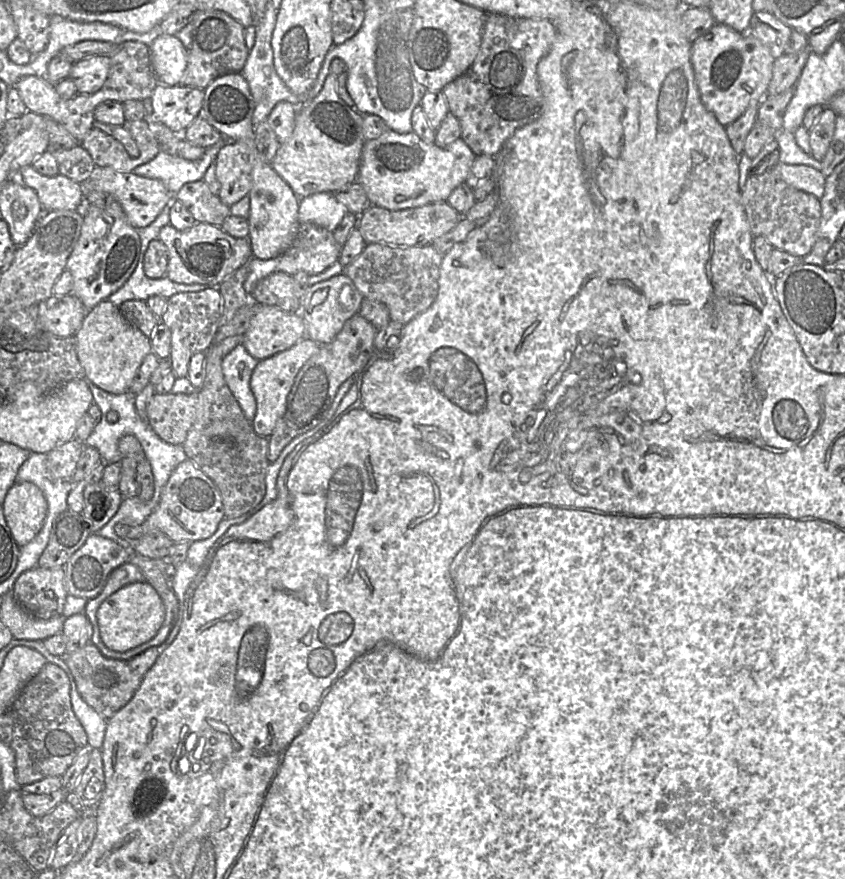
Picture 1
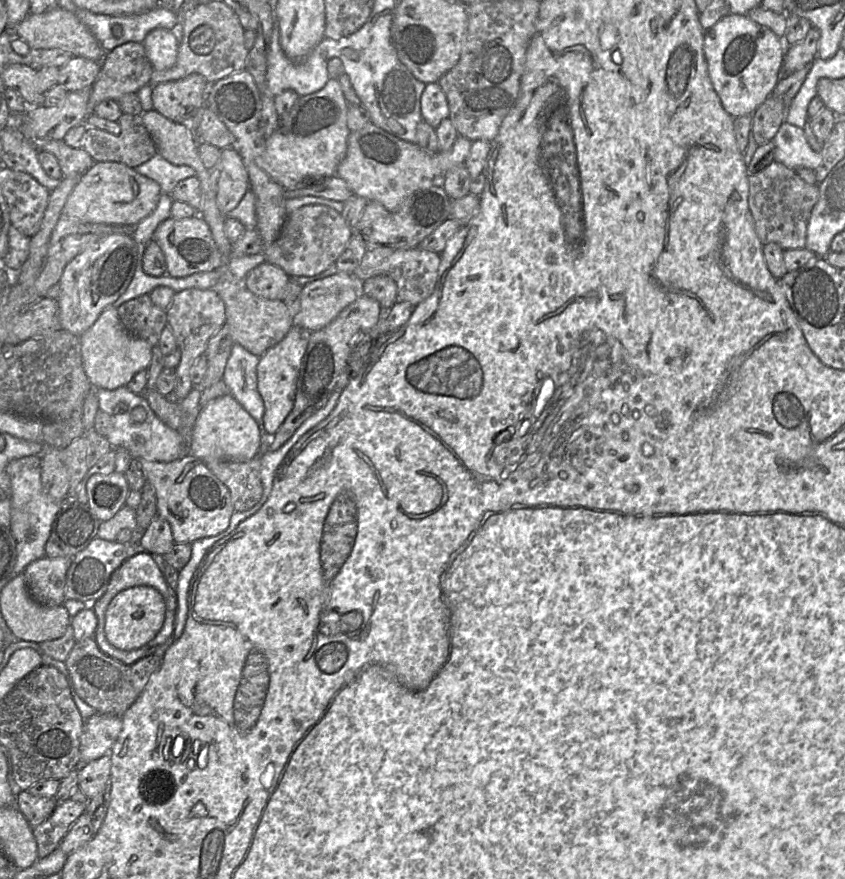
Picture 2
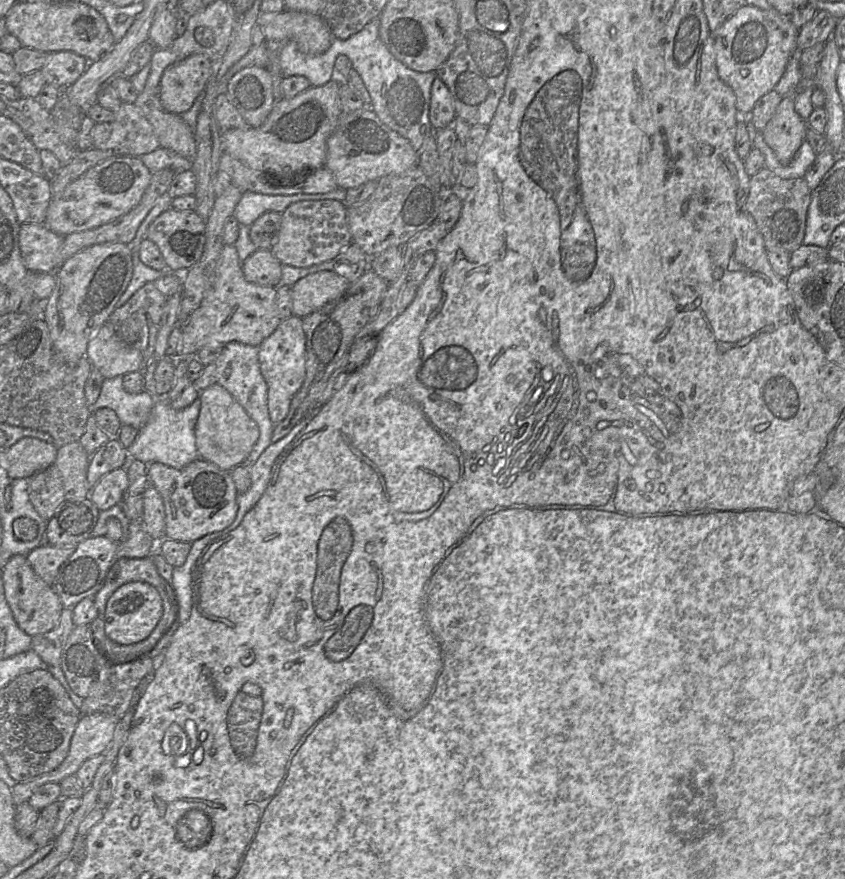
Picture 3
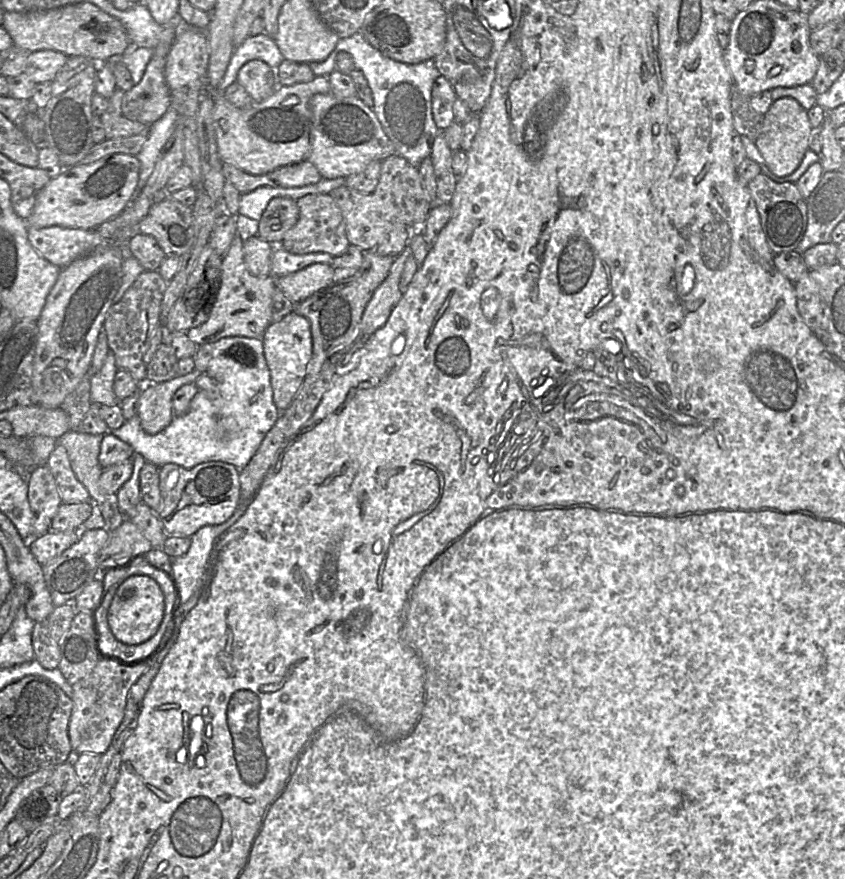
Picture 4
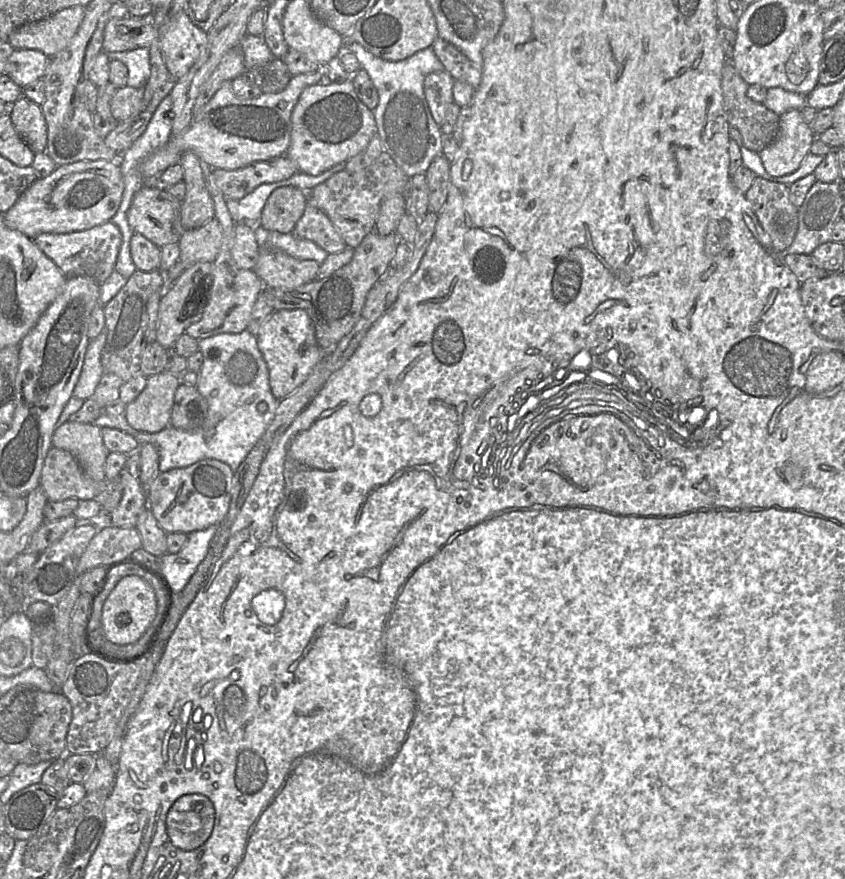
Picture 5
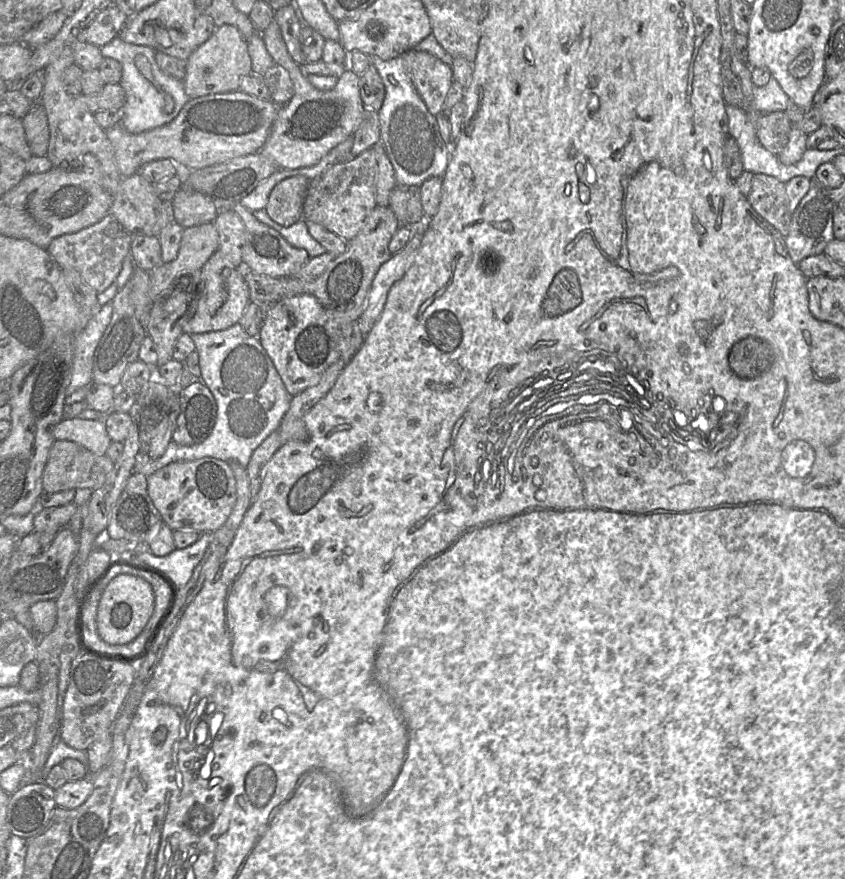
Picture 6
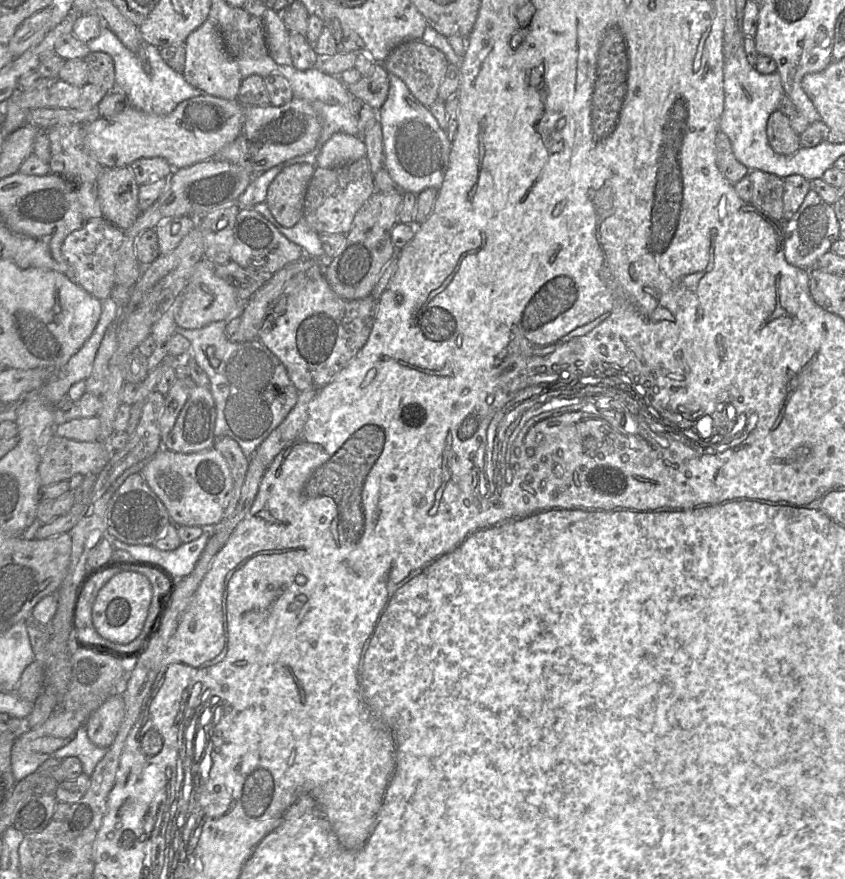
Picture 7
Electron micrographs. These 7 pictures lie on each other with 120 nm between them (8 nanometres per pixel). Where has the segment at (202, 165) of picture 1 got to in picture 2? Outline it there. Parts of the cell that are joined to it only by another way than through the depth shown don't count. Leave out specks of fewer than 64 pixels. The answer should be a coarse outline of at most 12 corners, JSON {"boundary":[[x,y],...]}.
{"boundary":[[158,152],[134,170],[171,194],[182,180],[196,176],[186,165],[173,165]]}

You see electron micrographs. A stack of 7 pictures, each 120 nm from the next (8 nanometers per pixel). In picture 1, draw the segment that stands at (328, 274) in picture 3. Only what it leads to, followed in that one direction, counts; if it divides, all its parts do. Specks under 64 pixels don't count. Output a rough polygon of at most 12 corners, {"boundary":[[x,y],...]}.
{"boundary":[[345,273],[310,286],[307,336],[331,342],[363,298]]}

